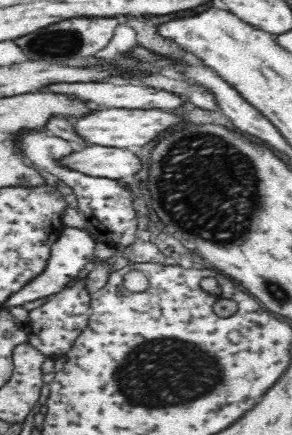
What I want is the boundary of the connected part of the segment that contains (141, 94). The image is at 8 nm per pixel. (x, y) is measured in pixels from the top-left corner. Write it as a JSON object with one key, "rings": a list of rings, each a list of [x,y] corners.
{"rings":[[[59,83],[59,87],[43,87],[39,91],[63,91],[63,95],[79,95],[99,109],[137,109],[137,111],[171,111],[187,103],[175,93],[129,83]]]}

